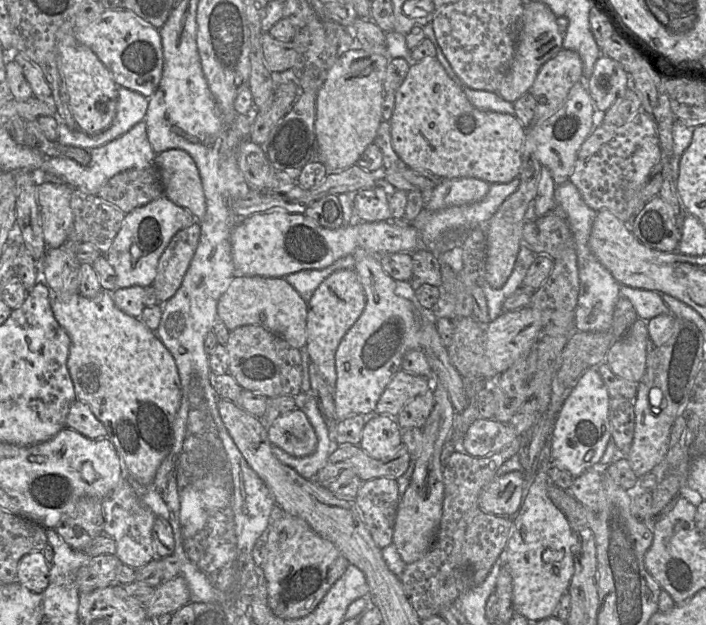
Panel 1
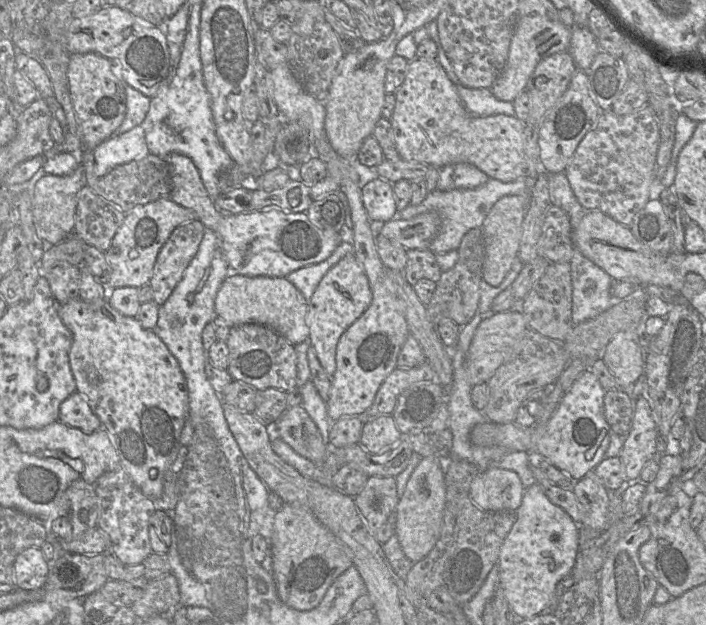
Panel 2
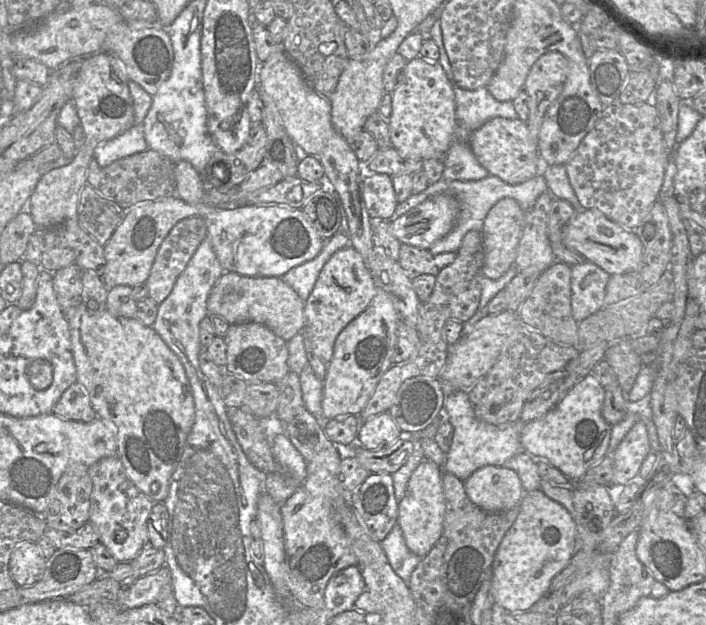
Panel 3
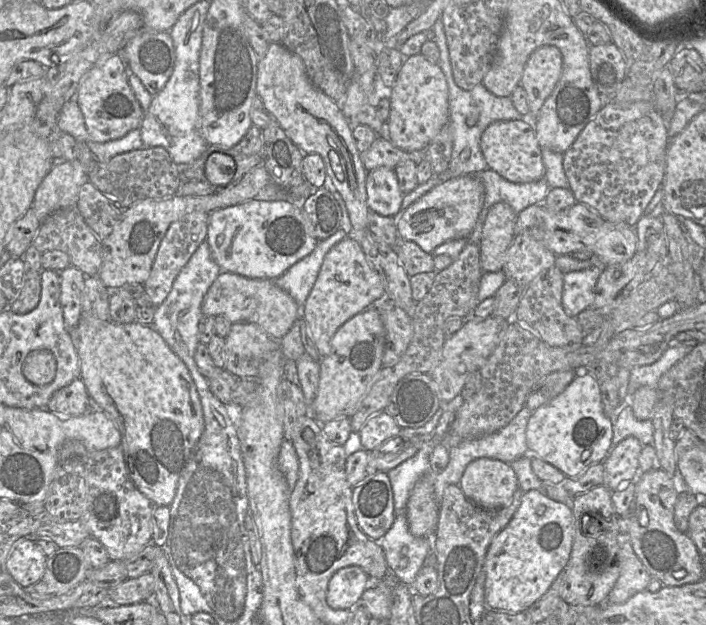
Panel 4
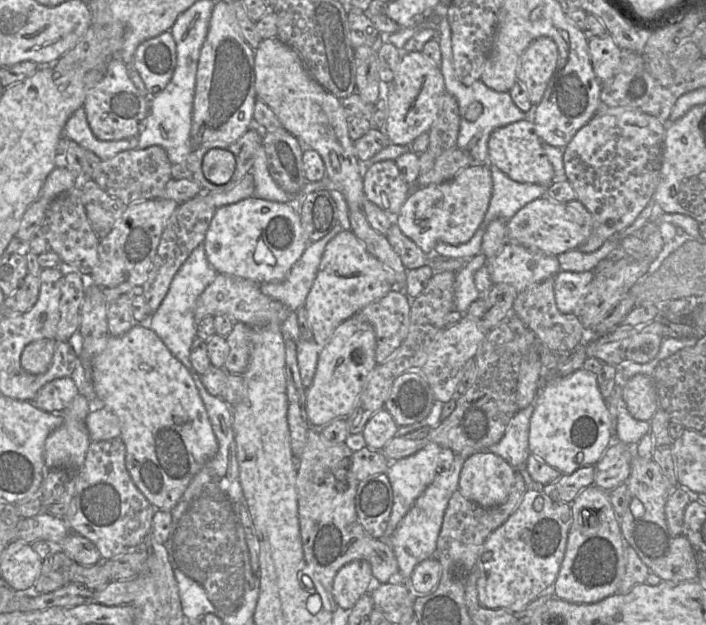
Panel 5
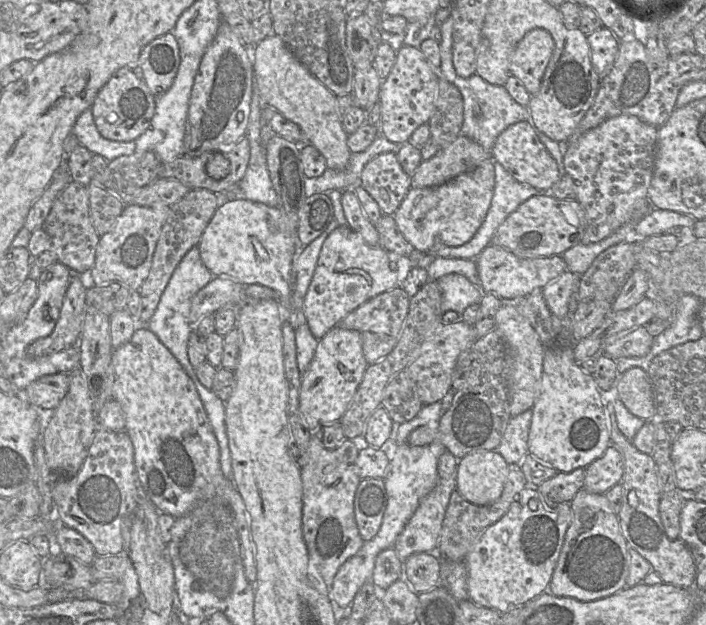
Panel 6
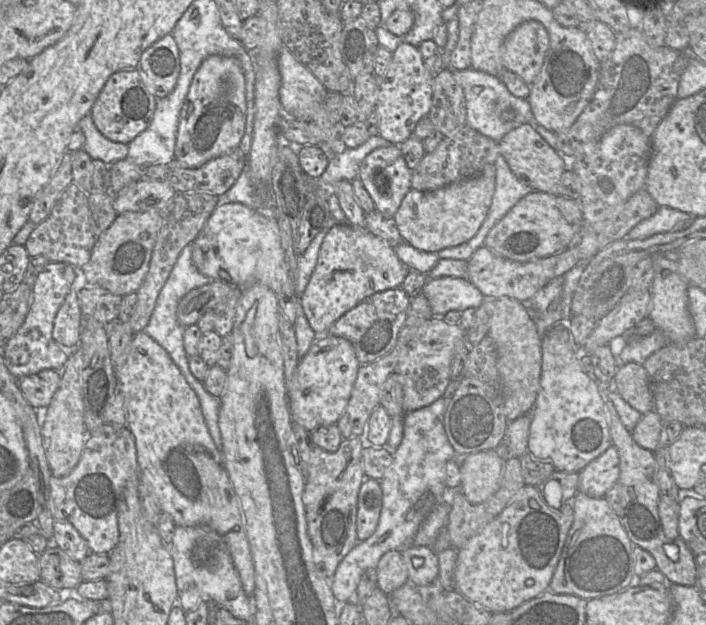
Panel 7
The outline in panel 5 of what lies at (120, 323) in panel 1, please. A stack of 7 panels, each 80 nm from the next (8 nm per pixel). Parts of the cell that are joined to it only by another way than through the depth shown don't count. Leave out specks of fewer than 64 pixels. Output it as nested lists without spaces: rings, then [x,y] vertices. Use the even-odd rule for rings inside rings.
[[[135,323],[124,335],[107,337],[106,347],[93,365],[92,383],[100,402],[119,419],[120,437],[126,447],[125,464],[133,482],[156,509],[171,511],[192,478],[218,451],[206,408],[189,370],[147,324]]]

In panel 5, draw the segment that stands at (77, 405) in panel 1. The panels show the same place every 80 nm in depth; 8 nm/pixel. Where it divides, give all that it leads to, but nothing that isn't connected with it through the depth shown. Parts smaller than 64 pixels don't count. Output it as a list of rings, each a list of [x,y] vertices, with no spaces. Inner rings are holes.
[[[63,377],[46,383],[31,401],[48,413],[62,413],[79,394],[75,379]]]

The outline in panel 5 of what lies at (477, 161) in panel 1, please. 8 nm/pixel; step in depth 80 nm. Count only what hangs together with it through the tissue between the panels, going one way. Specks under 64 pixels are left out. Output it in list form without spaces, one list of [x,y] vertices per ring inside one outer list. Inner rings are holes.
[[[402,52],[394,79],[388,84],[385,135],[390,143],[410,146],[411,149],[411,143],[420,134],[429,132],[445,92],[445,82],[439,67],[422,52]],[[528,120],[511,123],[493,131],[488,140],[488,163],[498,167],[509,178],[520,183],[549,186],[553,182],[554,168],[535,132],[535,124]]]

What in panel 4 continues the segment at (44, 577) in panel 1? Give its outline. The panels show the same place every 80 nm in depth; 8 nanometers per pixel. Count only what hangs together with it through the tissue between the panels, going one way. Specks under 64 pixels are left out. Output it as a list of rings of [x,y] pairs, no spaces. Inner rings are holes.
[[[32,537],[17,540],[7,558],[6,566],[13,580],[24,589],[40,581],[47,557]]]

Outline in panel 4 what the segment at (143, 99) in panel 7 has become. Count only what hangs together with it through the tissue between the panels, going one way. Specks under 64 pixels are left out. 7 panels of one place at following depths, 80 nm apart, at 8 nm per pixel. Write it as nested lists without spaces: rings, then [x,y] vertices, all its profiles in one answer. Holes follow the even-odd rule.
[[[120,54],[101,59],[83,75],[75,100],[83,113],[90,138],[98,143],[119,139],[139,129],[145,115],[129,84],[127,64]]]

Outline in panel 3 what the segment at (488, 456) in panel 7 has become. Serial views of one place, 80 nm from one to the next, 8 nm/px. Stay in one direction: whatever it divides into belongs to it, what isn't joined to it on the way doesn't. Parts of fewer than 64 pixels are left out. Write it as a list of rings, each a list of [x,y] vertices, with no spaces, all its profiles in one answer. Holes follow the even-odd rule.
[[[493,465],[474,471],[464,481],[464,488],[470,501],[486,512],[504,512],[518,506],[525,492],[513,470]]]

